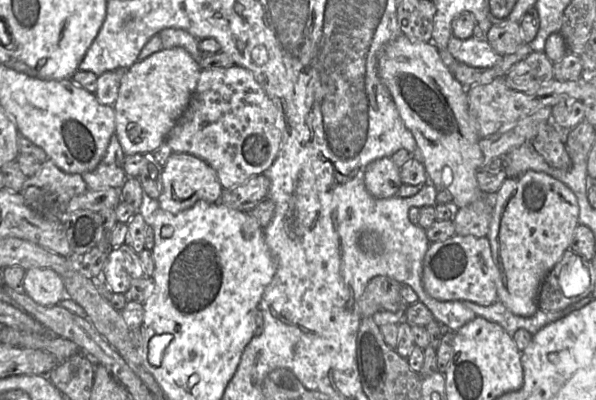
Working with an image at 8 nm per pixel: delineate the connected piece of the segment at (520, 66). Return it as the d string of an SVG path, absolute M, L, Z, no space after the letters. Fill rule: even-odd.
M533 51L511 67L505 76L506 83L518 92L536 91L554 79L553 64L544 52Z

